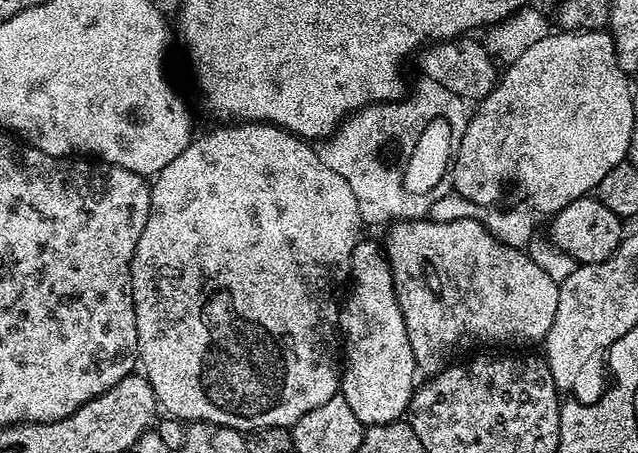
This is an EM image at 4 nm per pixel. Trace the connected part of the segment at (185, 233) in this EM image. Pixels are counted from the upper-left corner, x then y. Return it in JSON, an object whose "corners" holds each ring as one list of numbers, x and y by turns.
{"corners":[[244,121,234,122,232,125,217,125,214,131,209,131,206,135,198,134,192,143,167,165,152,180,149,188,151,205,147,213,147,225,139,237,139,245,135,245,133,263,131,265,131,285,133,286,133,304,135,305,135,329,137,330,137,358,140,370,143,372,146,381,151,385,155,393,160,410,166,416,182,421,192,421,195,423,214,423,224,427,234,427,236,431,246,432,251,429,259,429,263,425,279,425,280,427,292,428,293,424,299,421,311,409,316,409,326,401,331,401,341,389,341,373,343,370,343,347,339,342,339,324,341,313,339,310,339,299,337,303,337,290,341,287,341,282,349,279,349,266,351,265,351,253,355,253,355,245,362,239,363,220,359,213,359,201,355,201,355,193,351,193,351,185,335,173,335,169,327,169,323,161,320,150,310,140,302,139,300,135,293,135,289,131,284,131,281,127,274,127,272,123,246,123]]}

